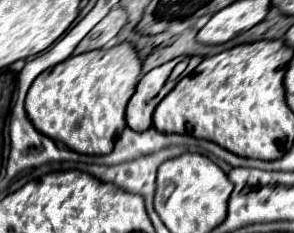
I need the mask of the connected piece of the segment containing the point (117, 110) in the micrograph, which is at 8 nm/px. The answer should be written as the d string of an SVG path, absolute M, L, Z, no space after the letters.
M130 42L70 56L32 82L26 96L26 114L38 132L64 142L70 150L82 154L108 154L126 126L124 108L136 90L140 70L142 60Z

